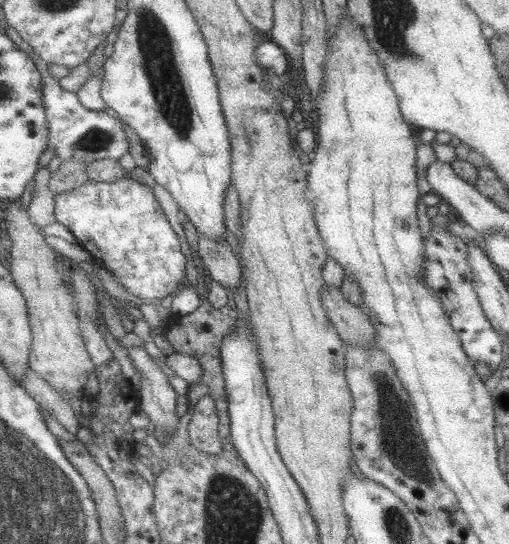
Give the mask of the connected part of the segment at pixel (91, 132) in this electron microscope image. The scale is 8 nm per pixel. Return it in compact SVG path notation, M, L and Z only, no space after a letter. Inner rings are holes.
M32 53L32 59L37 63L43 74L43 102L47 108L50 143L49 147L57 153L63 162L84 160L88 164L101 159L118 160L124 153L130 151L130 143L126 139L122 123L107 113L107 110L94 111L82 105L79 95L76 92L64 89L61 80L56 79L50 73L50 65L36 53Z

